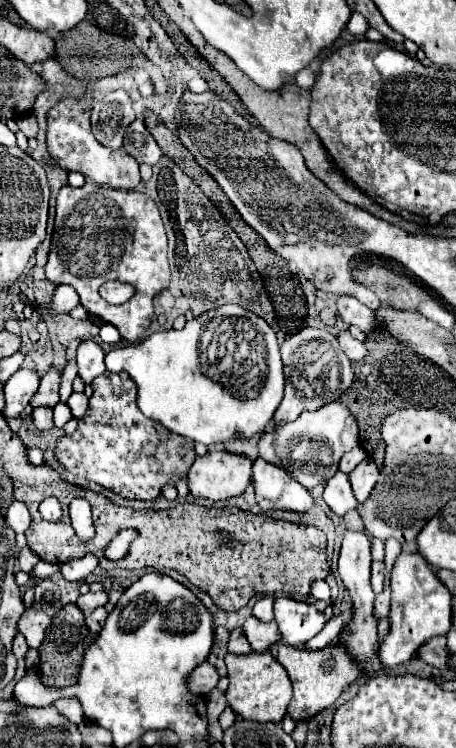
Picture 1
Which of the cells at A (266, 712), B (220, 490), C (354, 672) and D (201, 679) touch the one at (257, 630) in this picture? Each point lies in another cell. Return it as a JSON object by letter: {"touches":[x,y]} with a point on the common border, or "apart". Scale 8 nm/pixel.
{"A":{"touches":[260,651]},"B":"apart","C":{"touches":[272,643]},"D":"apart"}

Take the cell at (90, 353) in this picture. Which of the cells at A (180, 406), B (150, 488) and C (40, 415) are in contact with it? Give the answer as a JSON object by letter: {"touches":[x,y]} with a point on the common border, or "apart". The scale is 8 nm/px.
{"A":{"touches":[104,363]},"B":{"touches":[97,376]},"C":"apart"}

